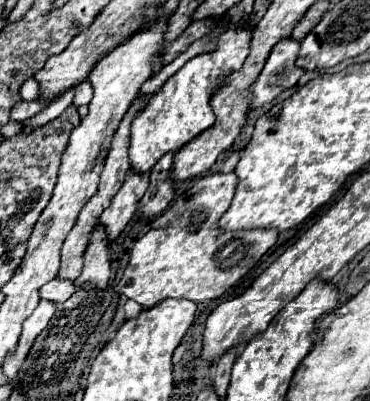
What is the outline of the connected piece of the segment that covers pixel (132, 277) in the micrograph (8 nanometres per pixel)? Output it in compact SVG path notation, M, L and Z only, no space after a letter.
M217 173L217 175L205 175L199 179L199 187L203 187L195 195L185 195L181 201L175 201L167 207L167 211L155 219L155 229L139 237L133 245L129 265L125 269L123 279L117 285L117 291L121 295L127 295L129 299L135 299L145 309L157 305L163 299L169 297L183 297L191 301L205 301L205 299L217 299L221 297L229 287L233 287L239 279L243 279L257 261L275 245L279 231L277 229L253 229L253 231L233 231L223 233L215 239L219 233L219 219L229 209L231 199L235 197L235 187L239 183L239 177L235 173Z

